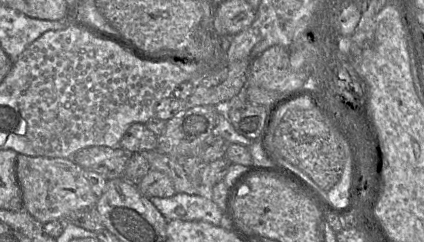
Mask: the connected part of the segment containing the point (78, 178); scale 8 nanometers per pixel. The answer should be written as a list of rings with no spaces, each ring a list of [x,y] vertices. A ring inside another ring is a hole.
[[[18,154],[16,178],[22,191],[23,208],[43,225],[53,220],[66,223],[73,212],[96,207],[98,201],[85,176],[85,170],[72,159]]]

